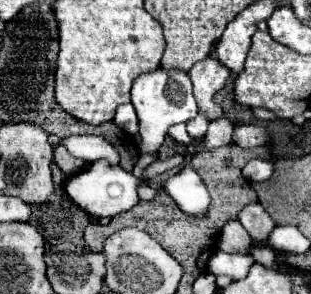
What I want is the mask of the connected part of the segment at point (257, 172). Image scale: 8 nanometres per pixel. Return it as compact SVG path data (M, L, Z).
M256 158L256 160L250 160L244 168L242 168L242 174L246 180L250 182L264 182L272 176L274 172L274 162L270 160L262 160L262 158Z

